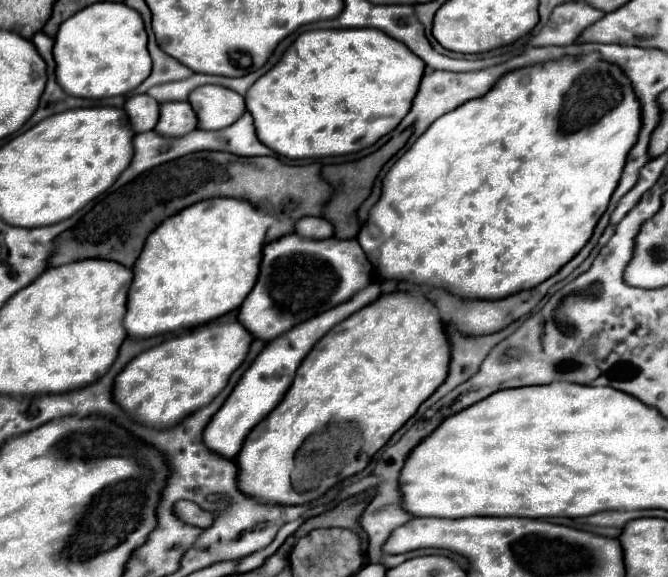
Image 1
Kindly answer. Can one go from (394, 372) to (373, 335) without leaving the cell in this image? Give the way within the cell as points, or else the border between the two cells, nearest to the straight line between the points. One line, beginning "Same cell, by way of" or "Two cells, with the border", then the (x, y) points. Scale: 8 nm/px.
Same cell, by way of (383, 366)

